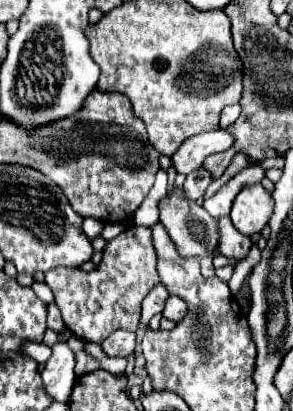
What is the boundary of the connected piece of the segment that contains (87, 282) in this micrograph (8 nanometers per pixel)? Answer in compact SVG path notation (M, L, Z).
M127 227L119 237L105 247L103 261L95 271L81 271L71 267L57 267L45 273L45 283L55 295L55 303L63 315L67 329L83 341L101 343L117 329L137 331L141 317L141 301L160 283L155 247L149 227Z

